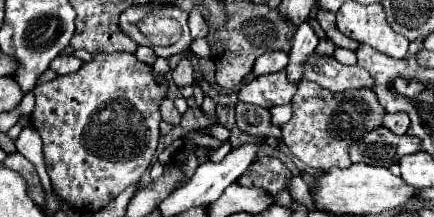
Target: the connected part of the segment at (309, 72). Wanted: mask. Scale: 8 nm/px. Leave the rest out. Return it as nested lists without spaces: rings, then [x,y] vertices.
[[[312,55],[312,59],[304,67],[304,79],[310,79],[318,83],[320,87],[342,93],[348,89],[372,89],[374,79],[370,73],[358,65],[348,67],[338,63],[336,59],[320,59],[318,55]]]

